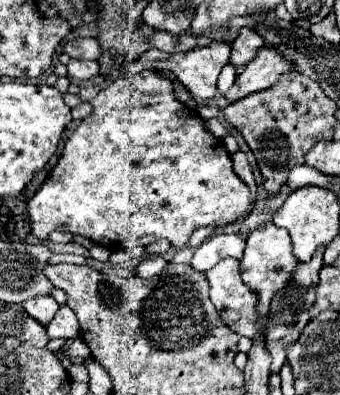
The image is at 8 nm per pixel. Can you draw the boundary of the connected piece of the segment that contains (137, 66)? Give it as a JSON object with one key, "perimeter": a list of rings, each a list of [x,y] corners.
{"perimeter":[[[214,41],[208,47],[198,47],[198,49],[192,49],[188,53],[172,53],[172,55],[152,47],[133,62],[126,62],[125,70],[130,75],[136,75],[136,73],[146,70],[172,71],[180,79],[180,83],[192,93],[194,99],[212,99],[218,95],[216,81],[218,81],[222,67],[228,63],[228,59],[230,59],[230,45],[218,43],[218,41]]]}

